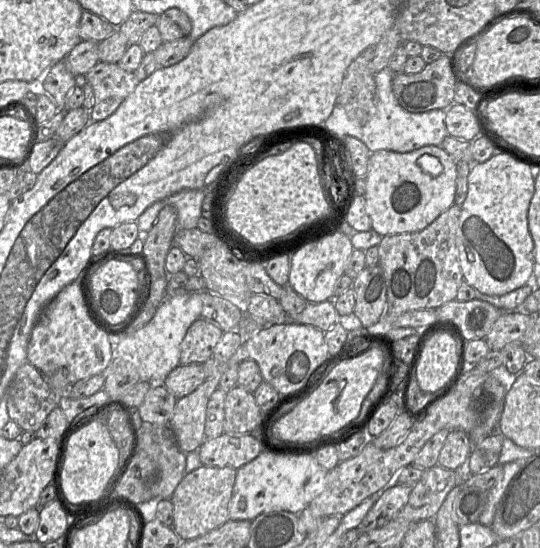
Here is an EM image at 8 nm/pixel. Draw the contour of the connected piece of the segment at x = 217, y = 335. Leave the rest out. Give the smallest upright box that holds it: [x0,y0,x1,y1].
[180,317,223,364]

